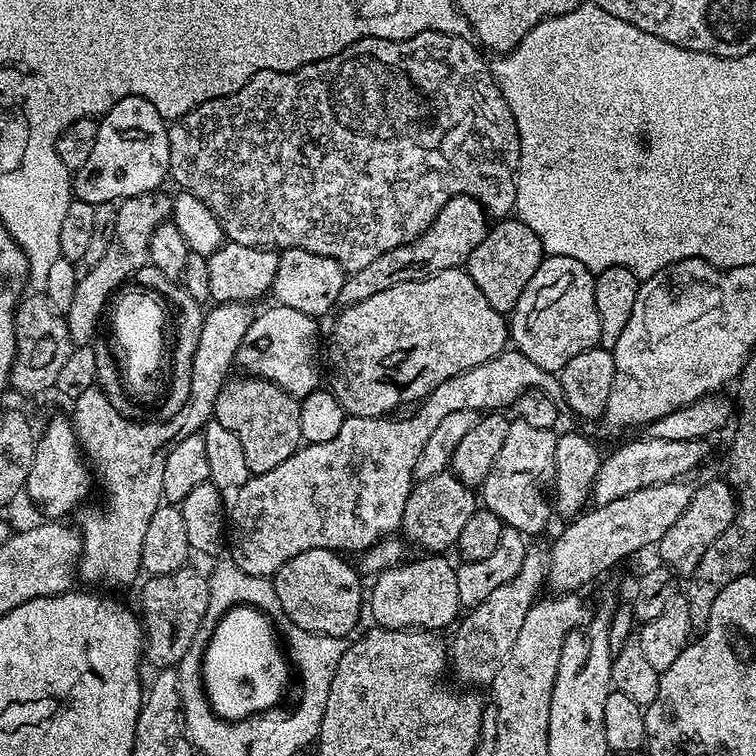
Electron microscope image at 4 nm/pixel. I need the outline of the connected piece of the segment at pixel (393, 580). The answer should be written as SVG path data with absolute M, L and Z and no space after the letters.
M430 554L377 573L372 590L370 588L368 592L368 611L372 614L372 622L377 627L392 629L441 630L448 625L451 627L457 621L462 605L458 598L455 565L446 559L440 554Z

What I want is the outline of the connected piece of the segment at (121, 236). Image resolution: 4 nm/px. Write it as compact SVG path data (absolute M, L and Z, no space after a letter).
M155 190L143 192L141 196L125 196L119 201L116 213L118 222L114 222L114 238L110 247L98 261L98 266L87 269L81 275L79 282L74 286L74 298L70 298L70 306L66 310L70 338L76 346L88 346L93 343L92 335L100 324L100 315L103 312L105 315L114 293L121 287L119 284L123 280L131 281L136 272L148 263L150 234L154 234L157 226L173 215L173 197Z

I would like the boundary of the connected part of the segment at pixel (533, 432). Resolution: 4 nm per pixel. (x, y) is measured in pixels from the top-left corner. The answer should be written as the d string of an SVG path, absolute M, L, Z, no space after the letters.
M513 419L509 423L508 429L506 430L506 438L502 441L502 450L498 450L498 458L494 458L494 466L490 466L490 474L486 474L482 485L482 491L484 491L484 496L482 492L482 504L483 507L489 508L494 514L498 514L500 521L509 528L523 532L525 537L532 538L535 532L540 532L548 524L548 519L553 519L554 508L551 503L548 504L544 501L544 496L540 493L540 479L545 475L546 477L552 471L552 463L554 462L554 446L556 445L557 433L551 428L539 428L538 426L529 426L527 422L522 422L521 420Z

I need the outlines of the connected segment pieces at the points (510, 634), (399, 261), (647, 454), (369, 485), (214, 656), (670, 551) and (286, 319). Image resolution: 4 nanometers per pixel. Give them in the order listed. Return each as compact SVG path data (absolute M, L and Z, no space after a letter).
M535 546L529 547L526 558L522 558L522 570L518 570L518 574L510 578L510 582L505 582L503 586L498 586L498 590L493 590L486 597L486 602L471 609L467 613L468 617L464 616L455 625L456 637L453 638L452 644L450 640L450 668L453 673L456 671L461 685L491 685L494 674L498 674L502 662L506 662L506 654L510 654L514 641L522 631L522 621L525 620L526 614L530 614L533 604L541 595L540 587L545 587L547 579L548 552Z
M469 196L450 198L450 202L438 210L434 222L430 222L430 226L418 238L402 246L394 246L394 250L386 250L386 254L378 254L378 258L362 266L362 270L347 273L339 303L347 306L379 294L381 290L390 290L390 286L398 286L398 282L421 280L447 268L467 265L474 246L486 238L489 227L490 217L483 204Z
M647 434L641 435L641 440L632 440L601 459L600 469L592 483L591 503L597 505L615 502L617 498L626 498L626 494L634 494L634 490L642 490L646 486L658 486L688 478L707 458L708 444L707 439L671 441L652 438Z
M505 350L490 358L490 362L482 362L482 366L474 366L454 378L446 378L442 386L419 401L420 412L413 416L392 420L396 418L391 415L374 418L345 415L342 430L338 430L337 436L330 438L330 442L305 443L290 458L286 458L286 462L278 462L274 470L249 475L248 481L235 489L233 496L236 497L230 500L226 512L226 524L230 529L230 559L246 570L246 574L271 578L282 565L290 562L290 558L294 558L294 554L319 548L331 548L341 554L359 554L380 540L391 537L399 529L402 514L406 510L406 498L414 483L418 454L422 454L422 446L426 446L438 422L454 414L454 410L483 410L490 413L511 409L519 396L531 388L540 389L546 398L558 406L564 404L557 373L544 372L542 366L530 362L526 354Z
M237 605L231 608L222 619L219 620L218 626L214 630L214 634L211 635L211 640L207 644L206 654L204 655L203 662L203 680L204 690L208 696L208 703L211 705L213 712L225 720L245 720L249 716L259 715L274 708L280 701L279 698L286 686L288 680L288 668L290 672L290 666L288 663L287 655L283 650L277 629L271 620L264 613L258 611L251 605Z
M727 479L708 480L701 488L697 487L690 498L690 506L686 506L678 522L674 522L674 526L670 526L666 534L662 534L658 545L659 563L663 567L671 568L677 577L688 577L694 566L698 566L698 558L702 558L702 554L710 550L710 542L714 542L714 538L718 538L718 534L722 534L722 530L726 530L726 526L734 522L736 501L737 497Z
M277 304L270 306L268 310L257 313L252 320L242 346L236 351L237 367L249 375L275 382L292 396L303 398L316 391L321 383L318 370L319 323L315 317L300 310Z

